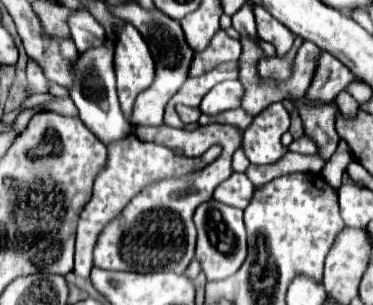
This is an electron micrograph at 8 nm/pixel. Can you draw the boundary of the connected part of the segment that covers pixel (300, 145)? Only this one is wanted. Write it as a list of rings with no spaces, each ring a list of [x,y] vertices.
[[[307,136],[294,140],[289,144],[289,151],[299,152],[299,154],[317,154],[317,148],[315,148],[315,142],[309,140]]]

